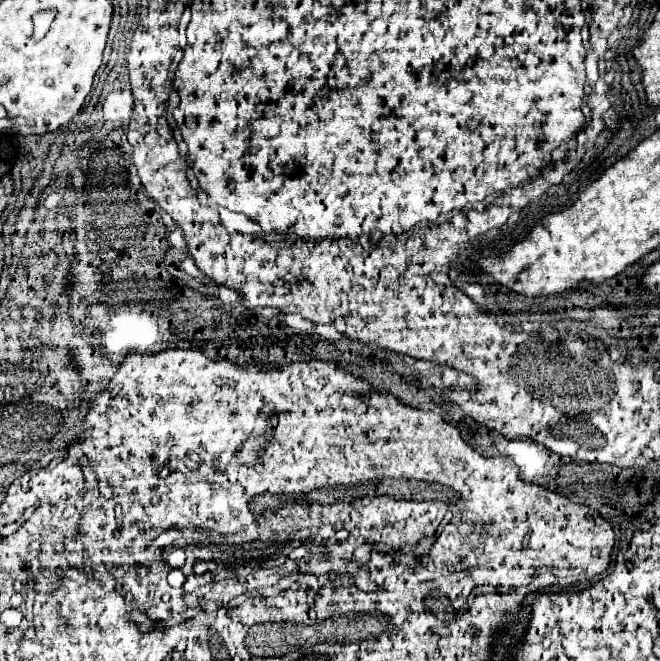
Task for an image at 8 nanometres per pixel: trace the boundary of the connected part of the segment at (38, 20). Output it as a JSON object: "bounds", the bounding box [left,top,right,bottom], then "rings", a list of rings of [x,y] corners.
{"bounds":[32,7,57,41],"rings":[[[50,7],[50,9],[42,9],[38,11],[36,15],[32,15],[32,23],[34,23],[34,33],[32,33],[32,39],[34,41],[40,41],[48,35],[54,19],[56,19],[57,9]]]}

